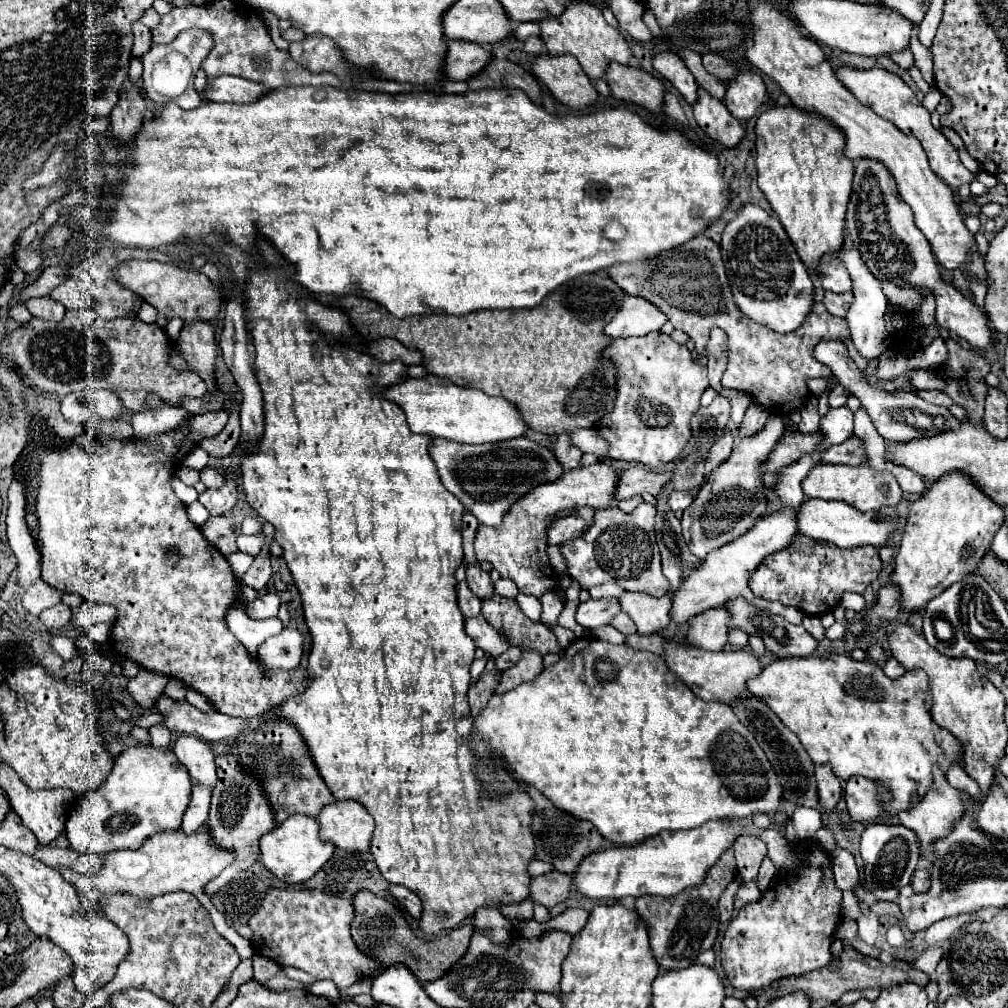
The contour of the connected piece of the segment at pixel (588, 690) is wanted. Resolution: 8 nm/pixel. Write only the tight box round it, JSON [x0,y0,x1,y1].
[469,637,781,845]

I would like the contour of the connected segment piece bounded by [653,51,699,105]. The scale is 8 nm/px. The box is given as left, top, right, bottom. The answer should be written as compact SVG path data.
M671 51L657 53L653 57L653 67L667 81L671 81L671 85L687 99L689 105L695 105L695 101L697 101L697 89L699 87L695 83L693 73L687 69L687 65L683 63L683 59L677 53L671 53Z

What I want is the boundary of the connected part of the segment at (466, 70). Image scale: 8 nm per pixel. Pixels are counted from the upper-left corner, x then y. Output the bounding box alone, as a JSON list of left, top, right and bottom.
[445,41,491,81]

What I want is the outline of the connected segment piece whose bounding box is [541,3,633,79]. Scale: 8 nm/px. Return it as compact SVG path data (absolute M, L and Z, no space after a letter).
M571 3L571 7L565 9L561 17L543 19L541 39L545 41L549 55L565 55L565 53L575 55L579 65L591 79L605 79L605 69L611 61L629 65L629 59L633 57L629 43L621 37L619 29L607 25L601 9L589 7L589 3Z

